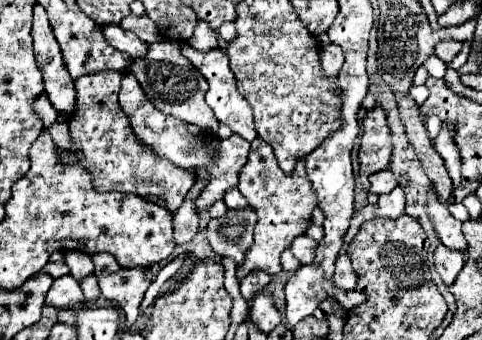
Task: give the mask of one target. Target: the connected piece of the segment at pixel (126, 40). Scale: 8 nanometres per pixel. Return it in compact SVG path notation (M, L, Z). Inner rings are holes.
M104 25L102 27L104 39L118 51L128 53L130 57L142 57L146 55L148 45L142 45L142 41L138 41L138 37L134 37L134 33L124 31L120 25Z

